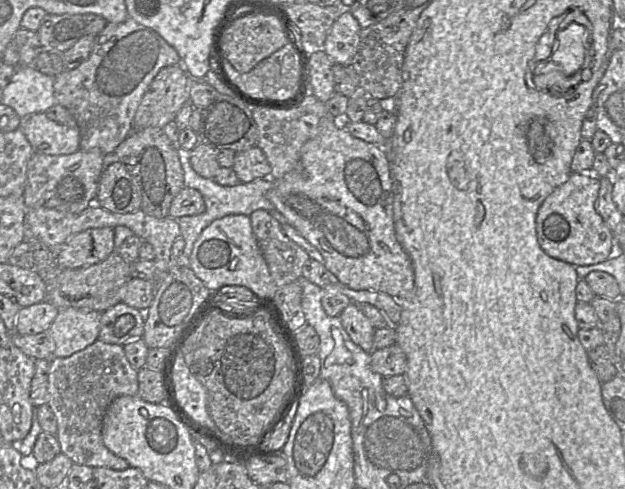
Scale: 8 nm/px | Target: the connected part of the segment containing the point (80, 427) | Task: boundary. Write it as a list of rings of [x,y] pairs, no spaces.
[[[95,341],[69,357],[50,359],[47,404],[57,420],[57,439],[61,452],[74,464],[124,470],[130,465],[109,450],[102,439],[104,415],[119,396],[136,396],[138,370],[127,360],[123,345]]]

